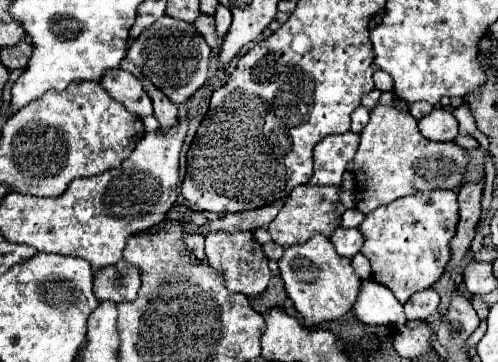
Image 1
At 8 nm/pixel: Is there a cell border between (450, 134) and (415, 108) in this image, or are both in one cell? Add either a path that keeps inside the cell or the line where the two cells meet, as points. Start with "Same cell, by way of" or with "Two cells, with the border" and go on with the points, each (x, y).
Two cells, with the border (417, 121), (420, 121), (420, 119), (423, 119), (426, 115), (429, 115), (435, 109)

